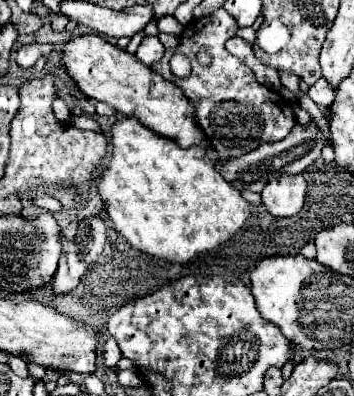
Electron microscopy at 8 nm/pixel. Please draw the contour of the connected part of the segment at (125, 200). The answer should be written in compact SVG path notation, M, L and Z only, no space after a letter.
M137 119L117 121L111 129L113 133L113 159L109 167L99 175L97 189L105 201L105 209L125 241L155 259L167 263L191 263L209 251L225 245L235 233L239 233L251 219L251 205L243 195L231 187L213 167L213 159L203 147L181 149L175 141L165 139L151 129L143 127Z

